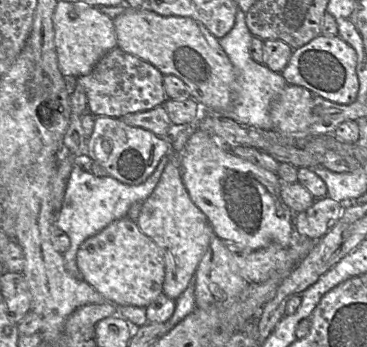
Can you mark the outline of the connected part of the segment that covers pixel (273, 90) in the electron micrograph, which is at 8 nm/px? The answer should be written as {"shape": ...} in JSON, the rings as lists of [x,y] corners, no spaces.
{"shape":[[[238,8],[233,28],[224,37],[218,39],[236,72],[232,105],[229,110],[220,114],[263,130],[272,130],[274,128],[270,117],[270,106],[287,82],[281,73],[273,72],[264,64],[255,62],[251,57],[250,45],[253,35],[246,25],[245,17],[246,13]]]}

